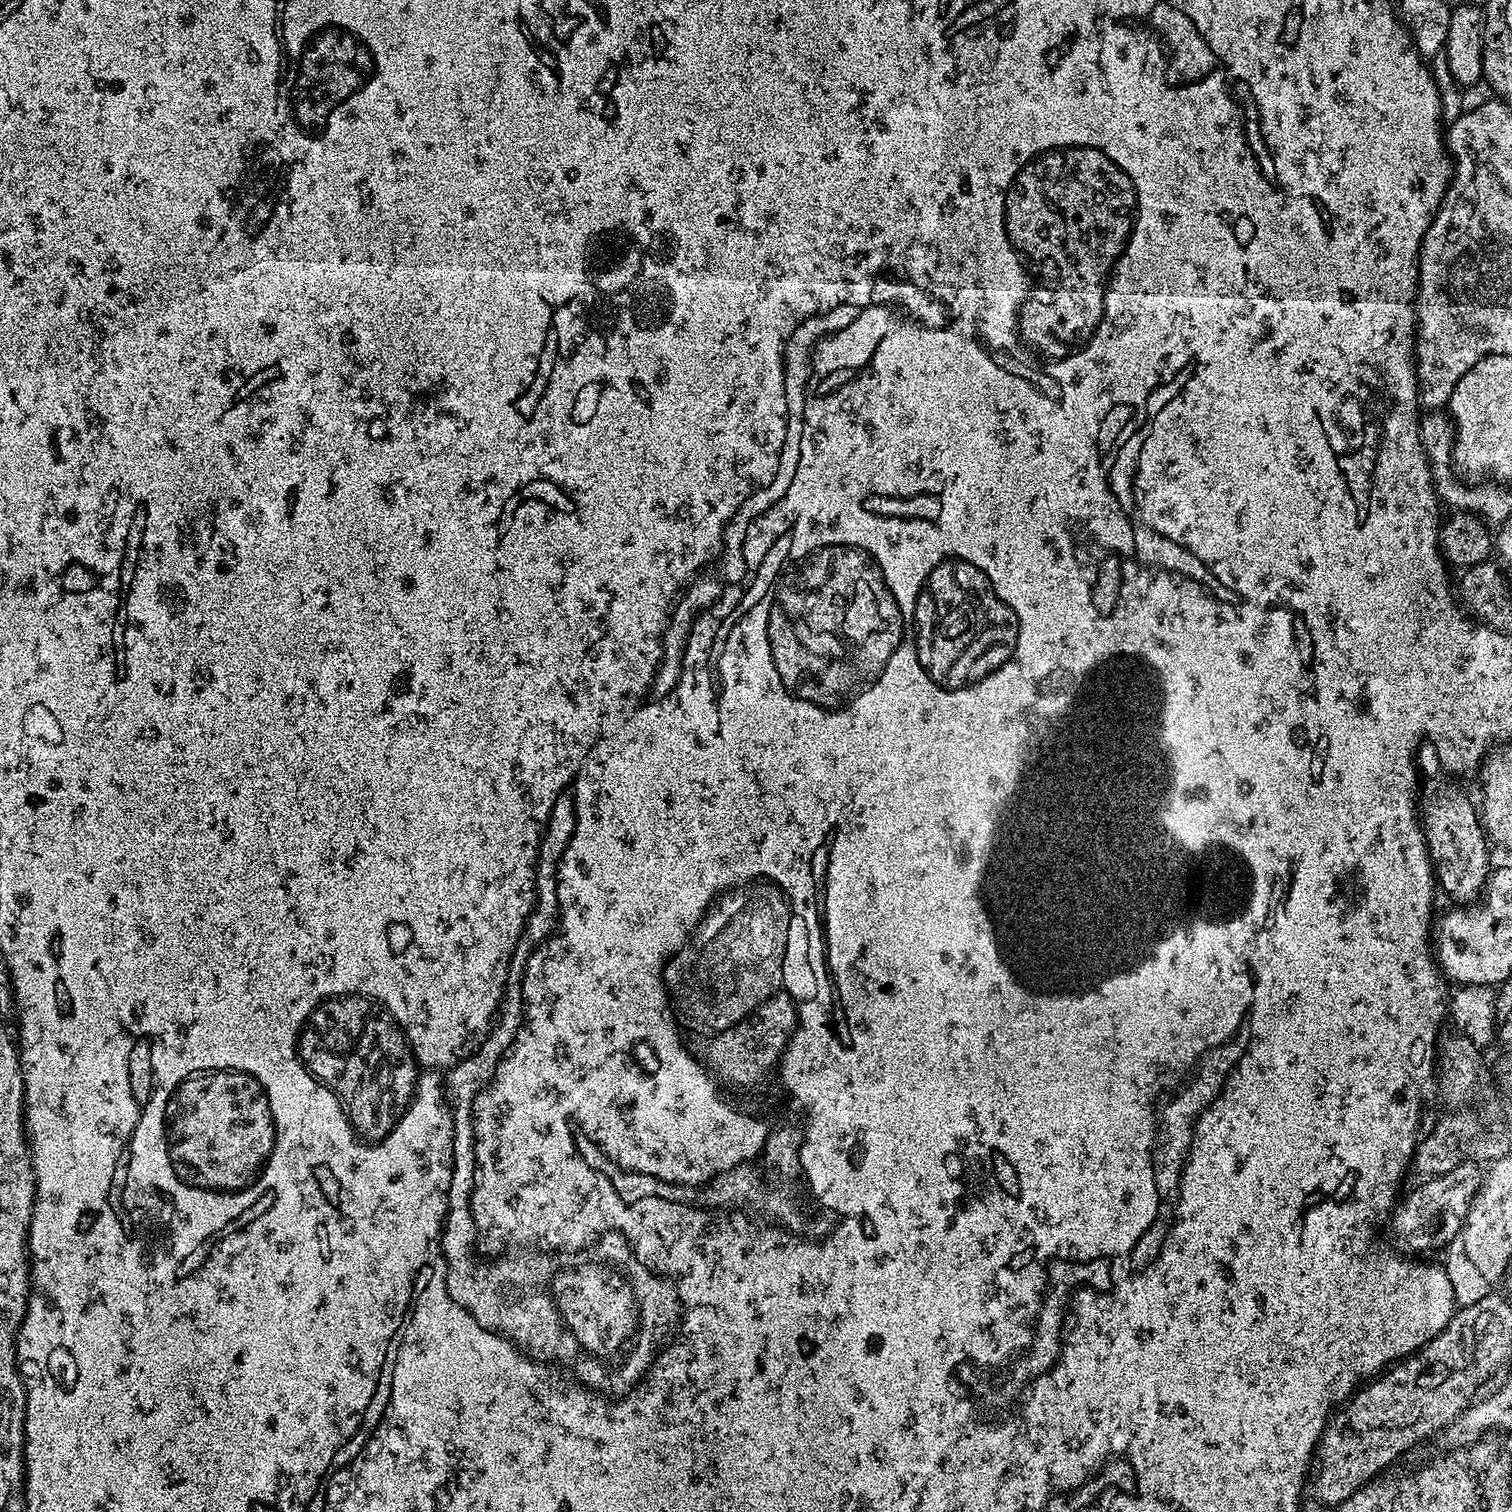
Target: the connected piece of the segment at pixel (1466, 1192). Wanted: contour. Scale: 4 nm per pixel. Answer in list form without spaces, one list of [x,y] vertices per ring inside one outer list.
[[[1465,1162],[1454,1167],[1449,1173],[1420,1182],[1390,1213],[1392,1236],[1400,1247],[1397,1249],[1404,1254],[1424,1254],[1420,1252],[1432,1252],[1435,1248],[1446,1247],[1452,1239],[1455,1241],[1463,1230],[1468,1208],[1480,1188],[1481,1181],[1482,1168]]]

